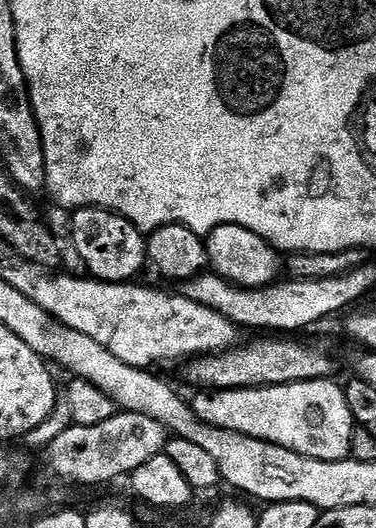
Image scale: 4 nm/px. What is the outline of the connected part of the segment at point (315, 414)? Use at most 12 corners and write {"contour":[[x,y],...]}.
{"contour":[[329,378],[206,390],[201,422],[328,462],[355,429]]}

